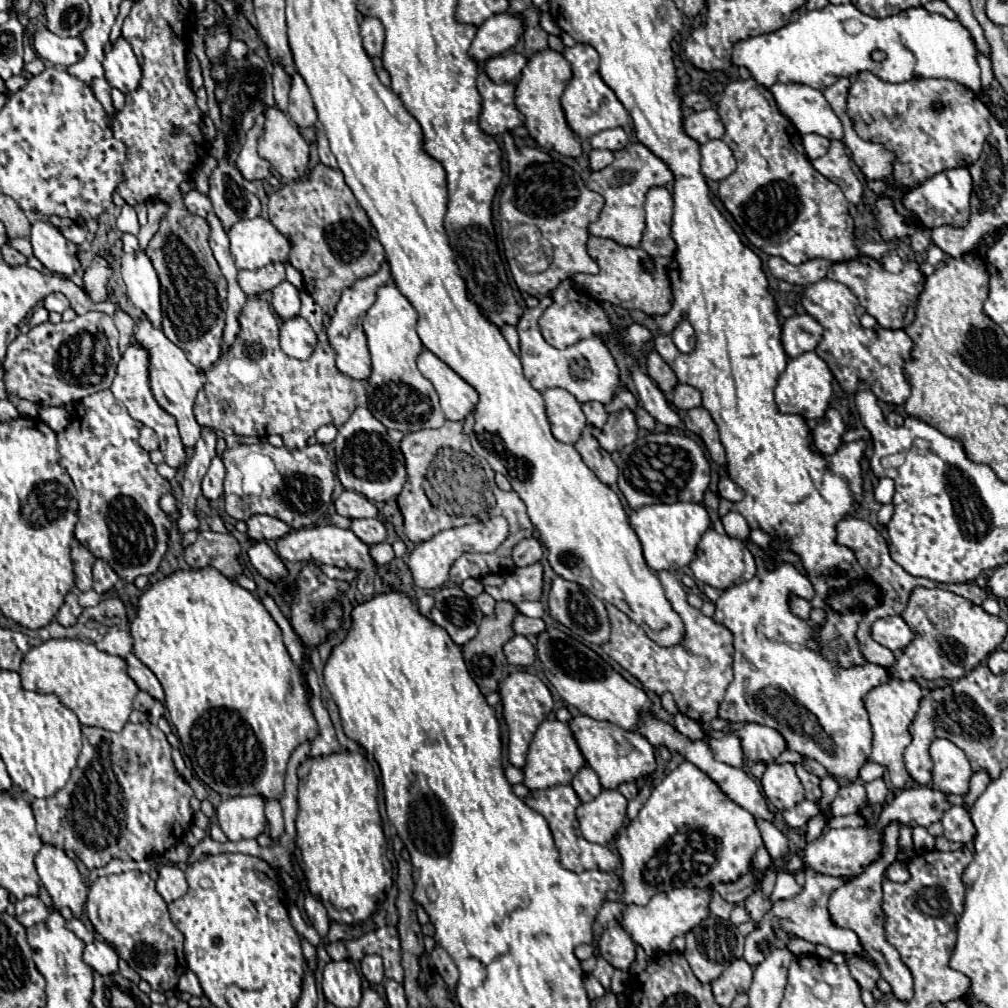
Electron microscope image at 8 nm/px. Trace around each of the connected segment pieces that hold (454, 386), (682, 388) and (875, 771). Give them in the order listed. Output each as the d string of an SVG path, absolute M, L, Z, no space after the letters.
M423 349L417 359L417 367L425 379L429 379L439 395L441 409L447 419L461 421L473 413L477 403L477 391L465 383L451 367L447 367L429 349Z
M677 385L675 389L673 389L673 399L671 399L671 403L679 409L679 411L689 411L689 409L693 409L693 407L699 407L701 405L701 401L699 401L699 391L695 389L695 387L691 387L691 385Z
M867 761L867 763L863 765L863 769L859 771L859 779L861 779L863 783L869 783L869 781L875 781L875 779L883 777L883 771L885 771L885 767L881 767L879 763L873 763L873 761Z

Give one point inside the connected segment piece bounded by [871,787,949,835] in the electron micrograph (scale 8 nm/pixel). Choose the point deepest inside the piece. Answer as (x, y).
(922, 806)

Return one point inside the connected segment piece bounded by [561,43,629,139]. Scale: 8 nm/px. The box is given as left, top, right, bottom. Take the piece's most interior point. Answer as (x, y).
(589, 105)

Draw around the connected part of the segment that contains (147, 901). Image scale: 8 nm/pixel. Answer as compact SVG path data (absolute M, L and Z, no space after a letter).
M125 871L119 875L97 877L89 885L87 915L95 931L113 947L131 969L145 979L151 989L167 993L179 983L179 977L187 971L183 955L183 933L171 923L167 903L155 891L155 881L141 871Z

